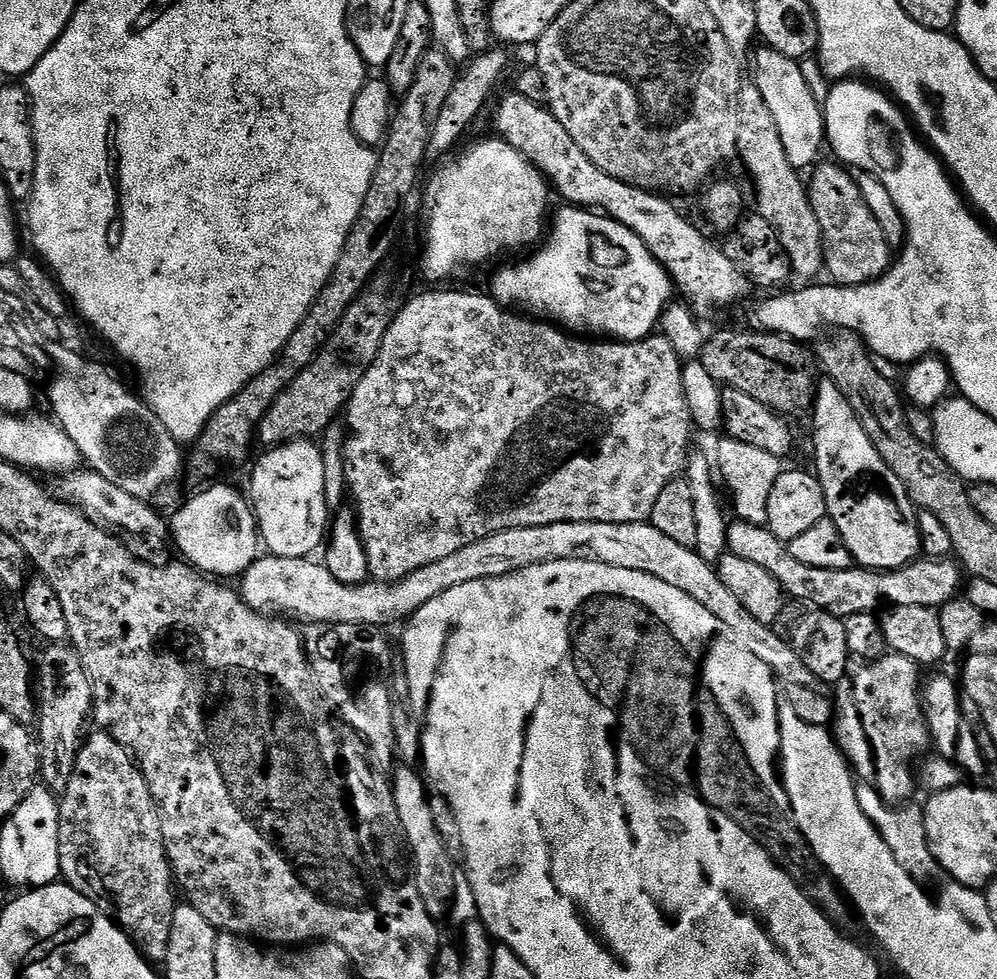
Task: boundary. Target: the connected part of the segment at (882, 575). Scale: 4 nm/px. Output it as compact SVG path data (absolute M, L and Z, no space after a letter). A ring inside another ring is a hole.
M733 519L728 526L727 551L738 558L746 558L763 566L769 574L774 574L791 599L800 600L805 606L829 612L841 618L850 614L879 613L881 609L898 606L926 606L939 610L943 604L961 595L966 576L955 559L917 558L912 563L894 570L874 570L849 566L847 568L819 568L806 566L790 554L788 544L779 540L767 526ZM961 583L961 586L960 586ZM881 607L881 608L880 608Z

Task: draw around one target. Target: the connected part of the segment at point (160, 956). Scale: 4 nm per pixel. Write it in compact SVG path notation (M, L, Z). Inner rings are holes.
M93 731L80 747L70 786L59 797L58 803L58 854L63 883L78 890L90 898L90 902L107 912L124 929L145 960L167 961L178 896L174 891L174 873L172 863L168 861L168 847L164 844L160 811L156 808L150 786L132 753L107 732Z

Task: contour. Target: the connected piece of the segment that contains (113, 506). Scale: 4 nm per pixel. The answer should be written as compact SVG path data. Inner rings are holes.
M77 470L67 473L58 489L59 495L68 503L76 505L81 512L88 513L91 519L121 533L129 532L132 536L145 536L148 540L168 540L169 525L159 516L152 504L147 500L140 500L133 494L120 490L113 483L108 482L102 474L93 470ZM86 471L86 472L84 472ZM124 531L124 532L123 532Z

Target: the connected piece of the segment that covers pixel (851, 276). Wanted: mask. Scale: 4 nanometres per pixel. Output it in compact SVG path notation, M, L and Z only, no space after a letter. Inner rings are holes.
M839 163L815 165L812 181L807 181L808 197L824 239L824 267L831 283L849 288L871 284L883 276L894 263L894 251L887 244L882 227L867 206L851 171Z

